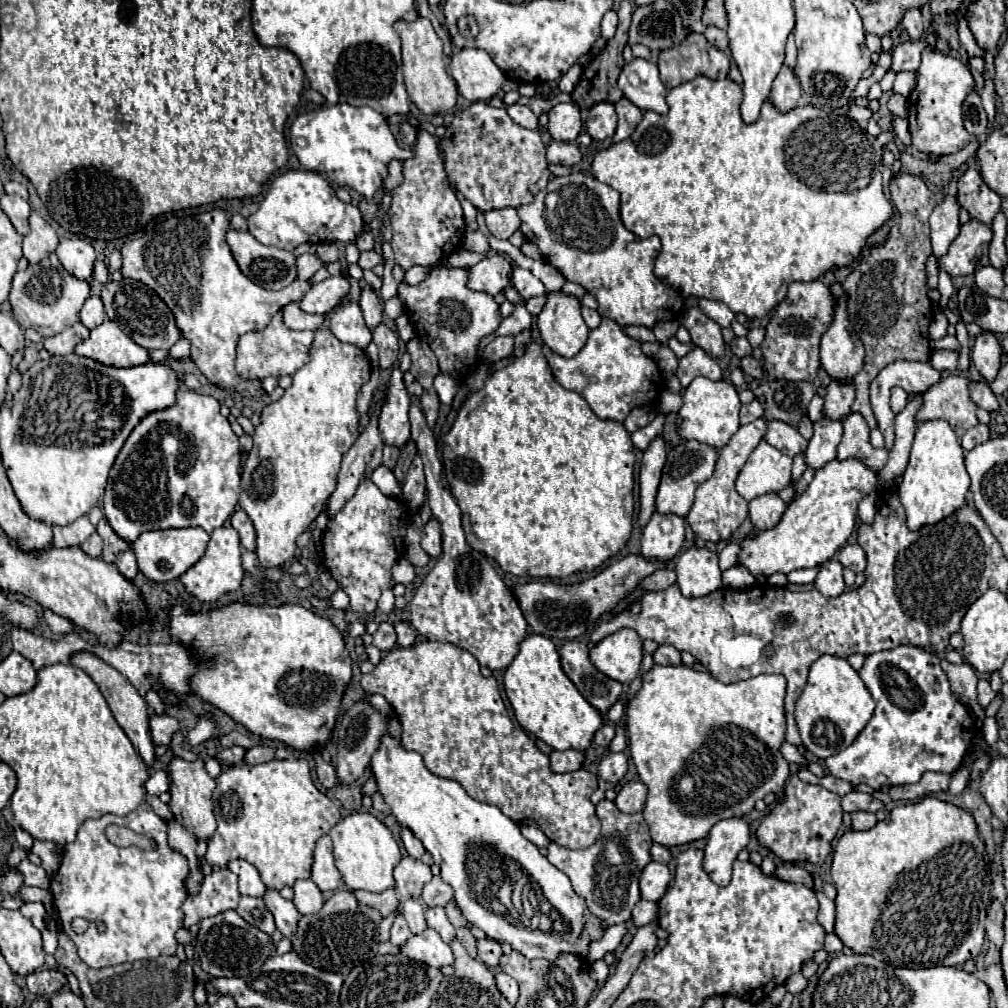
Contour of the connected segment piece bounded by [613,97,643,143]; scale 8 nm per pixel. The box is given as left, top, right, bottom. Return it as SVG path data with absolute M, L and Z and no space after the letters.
M625 97L615 103L615 109L619 115L619 125L613 135L613 143L619 143L619 141L631 137L631 133L635 131L639 121L643 119L643 111L639 107L635 107L631 101L627 101Z

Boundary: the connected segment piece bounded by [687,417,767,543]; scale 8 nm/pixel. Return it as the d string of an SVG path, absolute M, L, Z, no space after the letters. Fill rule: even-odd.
M757 419L749 425L739 427L739 431L731 437L731 441L719 451L719 461L715 465L713 475L697 487L697 495L695 495L695 505L687 515L687 523L691 525L693 533L703 539L703 541L725 541L729 539L737 527L747 519L749 509L747 509L747 501L743 497L739 497L739 493L735 491L735 479L739 475L739 471L743 469L749 453L759 445L759 441L765 437L767 431L767 419Z

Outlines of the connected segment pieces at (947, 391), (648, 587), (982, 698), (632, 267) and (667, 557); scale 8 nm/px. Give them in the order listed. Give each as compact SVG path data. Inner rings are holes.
M961 375L943 377L923 393L923 405L915 415L917 423L945 419L957 437L963 437L979 423L977 405L969 397L971 381Z
M659 569L659 571L655 571L653 575L649 575L647 579L641 581L641 589L643 591L663 591L673 583L675 583L675 571Z
M979 679L977 689L979 689L979 703L981 703L983 707L987 707L987 705L995 699L995 693L993 693L993 689L989 687L989 681L987 681L987 679Z
M583 171L571 173L567 177L555 177L549 181L549 185L543 191L535 195L533 203L517 207L517 213L523 221L521 231L525 239L535 243L541 249L543 257L553 267L557 267L567 281L583 285L599 301L601 317L611 317L621 327L643 325L651 329L663 317L675 319L681 315L681 309L685 307L681 295L675 289L671 289L667 283L659 281L653 273L655 257L661 251L659 237L641 239L625 229L619 213L619 193L609 185L599 183L595 177Z
M655 511L651 521L643 527L641 553L645 559L651 561L671 561L683 547L683 541L685 541L685 519L679 515L661 515Z

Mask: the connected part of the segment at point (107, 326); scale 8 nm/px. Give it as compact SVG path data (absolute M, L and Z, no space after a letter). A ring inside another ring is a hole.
M105 319L91 337L75 347L77 355L89 357L109 367L135 367L151 361L147 349L139 347L131 337L127 337L113 321Z

